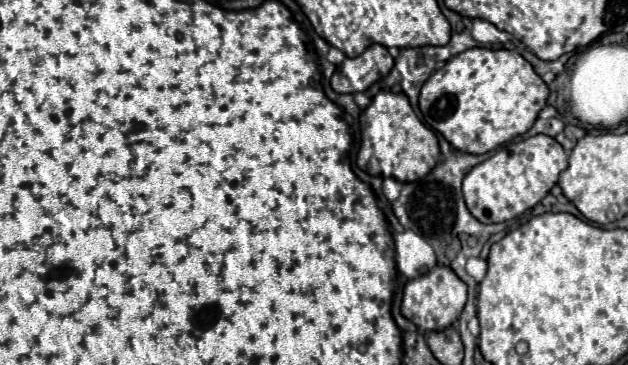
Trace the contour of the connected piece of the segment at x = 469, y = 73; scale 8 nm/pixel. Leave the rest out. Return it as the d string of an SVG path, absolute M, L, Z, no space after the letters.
M470 48L462 54L450 58L438 72L434 72L420 90L420 110L424 122L440 132L456 150L468 154L486 154L496 150L498 146L514 140L516 136L526 134L540 110L546 106L550 96L544 80L534 72L534 68L512 50L490 50L490 48Z

